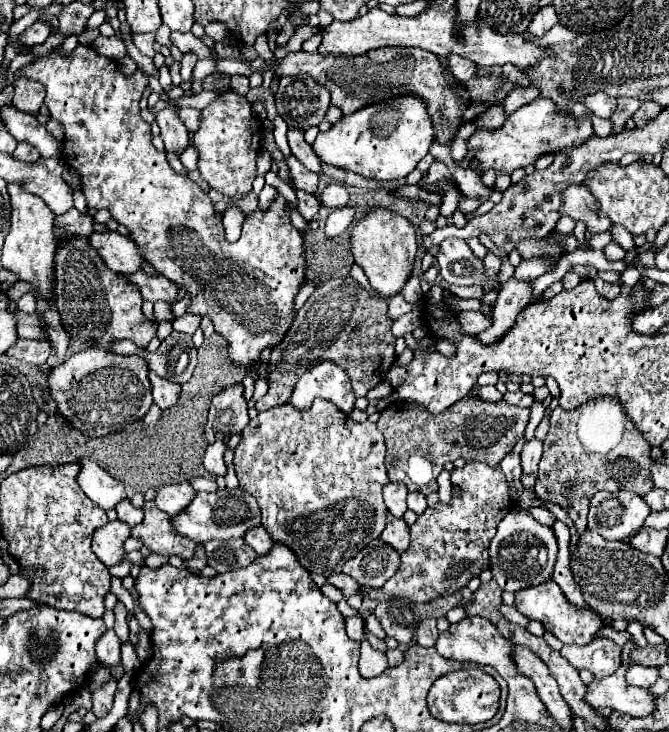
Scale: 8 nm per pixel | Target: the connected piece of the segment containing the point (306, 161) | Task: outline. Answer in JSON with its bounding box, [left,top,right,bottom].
[288,129,322,173]

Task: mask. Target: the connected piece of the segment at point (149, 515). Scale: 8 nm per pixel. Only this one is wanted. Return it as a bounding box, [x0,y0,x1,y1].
[132,501,196,561]

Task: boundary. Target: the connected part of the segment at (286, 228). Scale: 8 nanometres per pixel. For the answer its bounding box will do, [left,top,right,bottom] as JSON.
[16,45,306,379]

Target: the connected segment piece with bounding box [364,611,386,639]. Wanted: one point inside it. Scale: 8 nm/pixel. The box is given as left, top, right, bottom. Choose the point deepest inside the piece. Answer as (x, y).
(372, 623)

